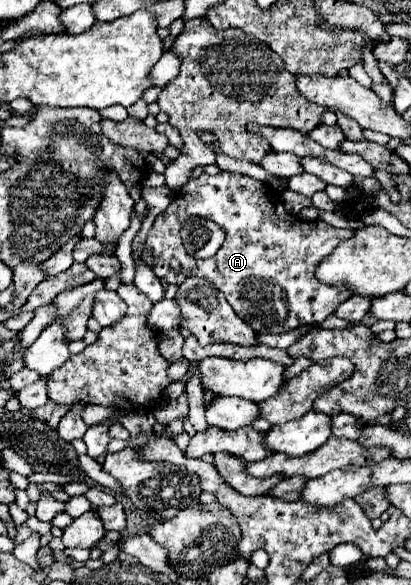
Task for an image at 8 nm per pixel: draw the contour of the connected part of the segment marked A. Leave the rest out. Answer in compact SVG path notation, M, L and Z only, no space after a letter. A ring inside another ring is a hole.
M221 172L217 176L201 174L199 178L189 180L179 192L175 192L169 208L157 216L153 228L147 234L141 258L155 272L155 276L159 280L163 280L165 284L181 284L189 276L209 280L211 284L215 284L215 288L219 288L225 294L227 302L233 306L237 316L243 318L257 334L259 332L279 334L279 332L287 332L287 330L293 330L303 324L321 324L327 316L335 314L335 308L343 300L347 300L351 296L351 292L347 292L347 288L331 288L327 284L319 284L319 280L315 280L315 268L319 266L323 256L331 254L339 242L351 238L353 234L355 234L353 230L339 230L339 228L325 224L323 220L307 222L299 216L289 214L283 206L279 190L273 190L269 184L257 182L249 176L231 174L231 172ZM187 216L211 218L213 222L217 222L221 228L227 230L227 238L215 256L211 256L207 260L197 260L187 254L181 234L179 234L181 224ZM171 258L177 258L181 262L181 266L183 266L181 274L171 272L171 268L169 268Z

